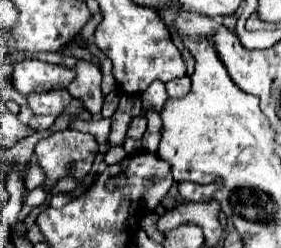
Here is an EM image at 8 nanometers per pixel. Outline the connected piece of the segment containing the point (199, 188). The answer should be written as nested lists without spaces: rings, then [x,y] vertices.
[[[183,181],[179,185],[181,185],[181,197],[185,197],[187,201],[209,201],[213,197],[213,193],[217,191],[217,183],[199,185],[199,183],[191,183],[191,181]]]

